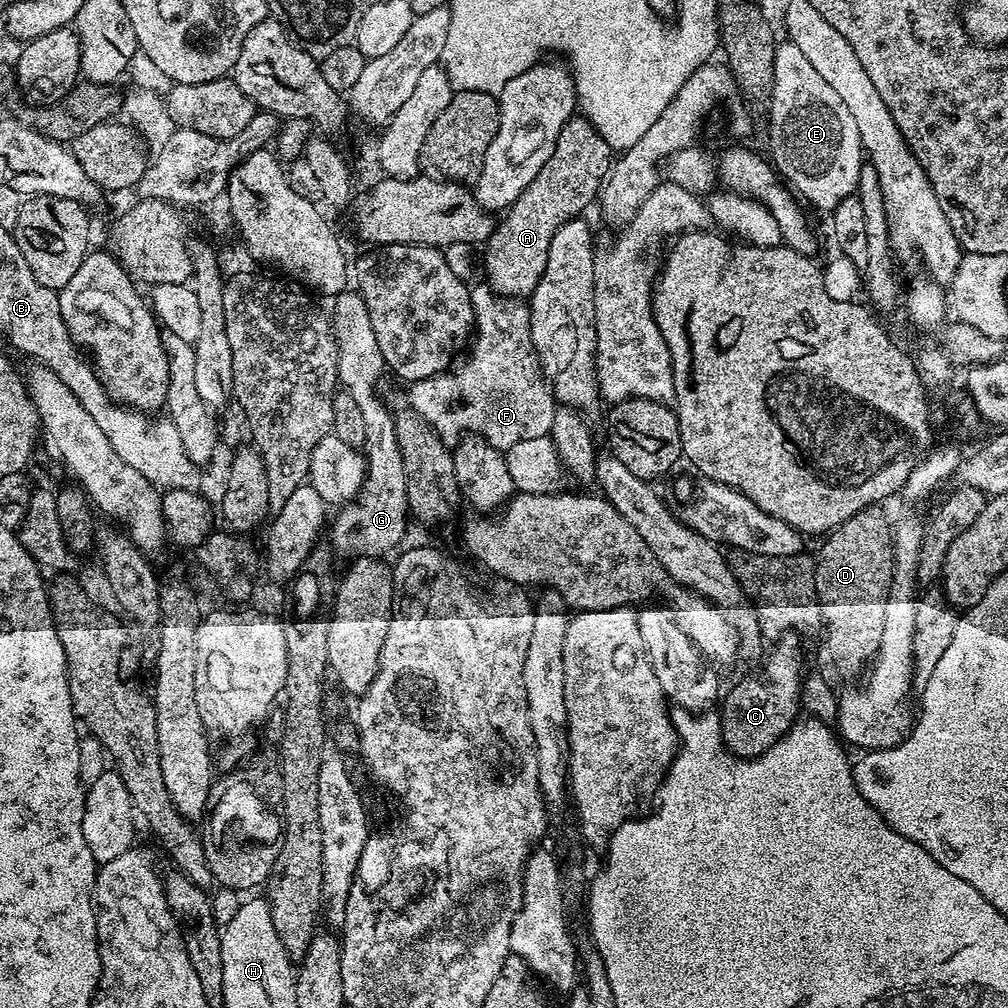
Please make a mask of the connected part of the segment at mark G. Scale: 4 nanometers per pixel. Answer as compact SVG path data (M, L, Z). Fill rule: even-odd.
M356 290L339 292L333 302L334 306L330 308L331 331L338 350L339 385L354 398L366 423L366 442L362 449L366 463L365 482L358 501L351 501L341 508L346 512L356 512L356 524L352 524L352 532L360 532L360 548L356 548L356 558L376 558L398 545L406 534L410 521L408 479L398 446L396 419L391 409L382 404L376 390L386 367L372 329L367 304Z

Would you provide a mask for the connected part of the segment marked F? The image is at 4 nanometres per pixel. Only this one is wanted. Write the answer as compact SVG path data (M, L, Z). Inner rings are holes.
M484 282L471 289L471 296L476 313L474 339L470 344L472 357L461 368L456 366L413 383L408 388L407 403L445 442L451 441L451 436L477 435L496 449L507 452L518 442L549 435L558 401L552 395L552 386L548 383L540 364L540 355L534 346L529 305L520 298L500 296Z

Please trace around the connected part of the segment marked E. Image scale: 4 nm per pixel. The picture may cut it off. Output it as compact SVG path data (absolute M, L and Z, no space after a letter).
M791 42L781 43L776 50L771 104L772 109L768 112L768 144L772 147L770 160L776 171L804 200L806 198L825 210L836 208L842 198L857 191L860 168L866 163L866 149L860 142L858 122L854 122L854 114L850 114L846 102L838 98L834 86L824 81L806 54L802 54L802 50Z

